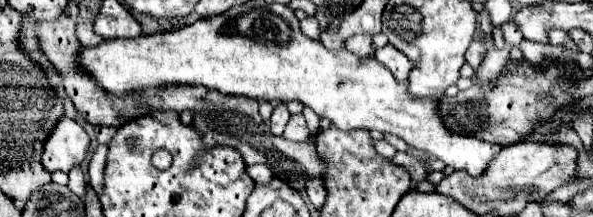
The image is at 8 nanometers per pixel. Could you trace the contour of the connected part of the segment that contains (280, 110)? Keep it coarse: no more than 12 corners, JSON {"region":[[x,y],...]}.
{"region":[[276,104],[270,128],[282,136],[290,112],[286,104]]}

